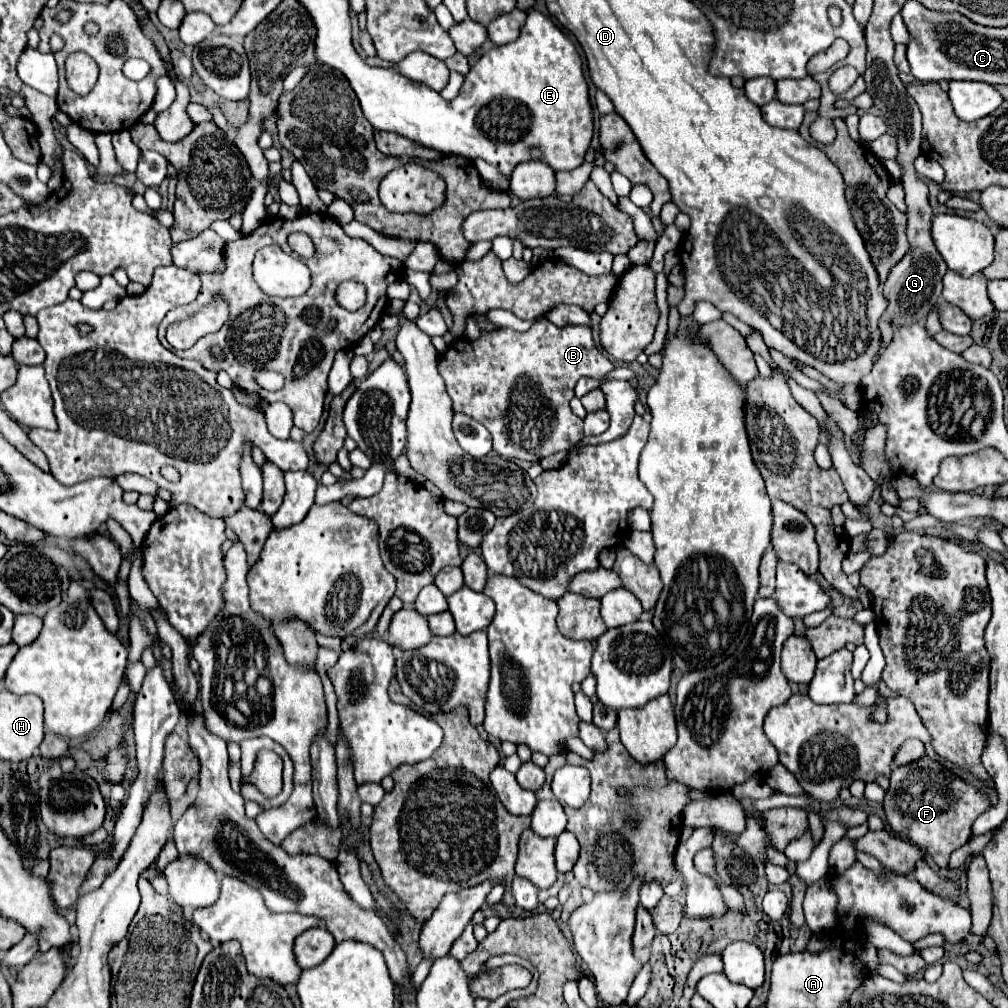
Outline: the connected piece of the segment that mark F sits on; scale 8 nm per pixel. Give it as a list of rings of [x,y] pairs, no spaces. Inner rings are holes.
[[[929,758],[895,768],[891,772],[891,786],[883,800],[891,830],[897,836],[921,846],[939,868],[945,868],[949,854],[969,840],[975,818],[989,806],[991,804],[983,792],[977,792],[973,786]]]

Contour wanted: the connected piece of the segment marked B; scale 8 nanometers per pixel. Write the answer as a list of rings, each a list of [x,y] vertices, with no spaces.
[[[539,318],[527,332],[499,328],[483,332],[477,342],[455,340],[439,360],[439,374],[445,380],[447,393],[453,400],[455,412],[465,412],[481,422],[493,436],[493,450],[503,458],[537,462],[543,456],[559,450],[567,452],[583,438],[583,420],[569,408],[573,386],[581,376],[603,378],[613,370],[611,360],[595,346],[591,328],[565,326],[557,328],[547,318]]]

